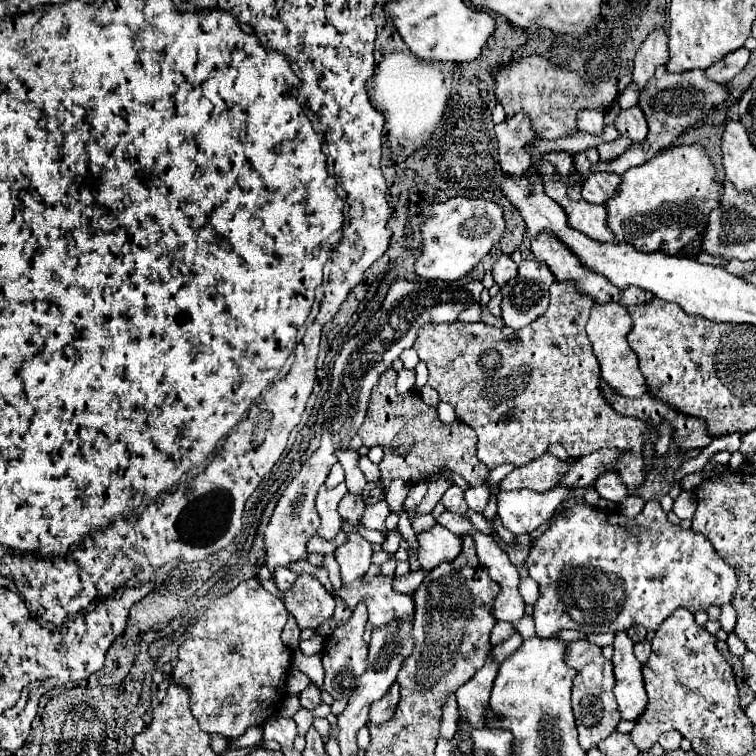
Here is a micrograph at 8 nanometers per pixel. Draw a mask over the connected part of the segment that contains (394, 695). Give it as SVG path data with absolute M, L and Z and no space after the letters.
M393 683L389 687L389 691L371 705L371 711L369 711L369 723L385 723L387 719L393 717L395 709L397 709L397 701L399 701L399 683Z

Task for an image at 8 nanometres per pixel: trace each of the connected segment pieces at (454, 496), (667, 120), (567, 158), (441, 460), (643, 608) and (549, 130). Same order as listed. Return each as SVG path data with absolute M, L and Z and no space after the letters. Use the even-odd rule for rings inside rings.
M453 485L451 489L447 489L447 493L445 493L445 497L443 497L441 503L445 503L445 507L449 511L453 511L453 513L465 513L467 511L463 489L457 487L457 485Z
M659 67L639 95L639 107L645 113L645 119L649 125L649 133L647 133L645 141L631 143L629 149L613 161L599 161L599 165L593 165L587 175L579 175L579 181L585 181L589 175L599 173L599 171L623 175L627 169L647 163L663 147L667 147L675 137L679 137L687 127L693 127L695 121L699 121L699 117L703 117L703 113L709 113L711 109L715 109L715 105L721 105L725 99L727 99L725 85L713 85L713 81L707 81L705 73L699 69L697 71L693 69L691 73L677 75L677 73L667 73L665 67Z
M547 153L547 157L543 157L543 161L549 161L553 163L555 167L555 173L551 175L553 181L559 181L561 177L569 175L573 165L571 165L571 155L569 153Z
M391 367L381 375L379 385L375 385L371 391L365 421L357 431L365 447L381 445L385 451L385 457L379 465L383 485L389 485L389 481L397 477L405 479L407 483L423 483L445 469L461 475L473 487L483 485L489 475L489 469L475 455L478 441L475 431L469 425L463 425L461 421L455 421L453 425L441 423L437 417L437 409L425 405L417 391L397 393L396 379L397 373ZM387 415L405 415L405 417L387 417Z
M657 499L647 501L635 519L627 519L617 511L599 511L585 501L571 503L553 519L535 545L531 545L525 567L529 577L539 585L539 599L533 603L533 617L535 633L543 639L559 629L575 629L587 635L607 631L617 633L627 631L633 625L643 625L647 631L655 631L675 609L685 607L695 613L697 609L707 609L711 605L721 607L731 601L737 589L735 569L715 553L705 537L669 523Z
M527 55L519 61L497 65L491 75L495 79L495 95L507 117L517 111L527 113L543 139L559 139L563 133L571 133L571 129L575 129L575 113L579 109L605 111L619 95L615 81L601 81L597 87L593 87L593 83L583 81L577 71L557 67L553 61L547 61L547 57L541 55Z

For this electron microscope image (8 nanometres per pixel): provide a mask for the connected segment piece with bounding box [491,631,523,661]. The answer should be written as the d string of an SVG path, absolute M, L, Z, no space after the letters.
M515 631L515 633L505 641L505 643L501 643L501 645L493 647L491 651L493 651L493 655L495 655L495 659L497 659L497 661L503 661L503 659L505 659L505 657L509 657L509 655L511 655L511 653L521 645L521 643L523 643L523 637Z

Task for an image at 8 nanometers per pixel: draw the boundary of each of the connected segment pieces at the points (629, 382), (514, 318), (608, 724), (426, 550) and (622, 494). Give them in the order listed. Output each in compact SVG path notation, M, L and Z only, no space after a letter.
M603 303L591 309L589 321L587 321L587 335L601 367L601 379L617 393L623 393L625 397L639 397L639 393L647 393L647 383L643 381L643 373L639 369L637 357L627 343L627 333L631 331L631 327L633 327L633 321L627 307L617 303Z
M525 259L523 263L517 265L517 277L507 281L501 287L501 319L507 327L511 329L521 329L529 323L533 323L539 315L543 315L549 307L549 285L555 281L553 273L547 269L547 265L543 265L541 261L531 261Z
M587 639L567 643L565 663L577 671L573 679L573 713L579 731L579 745L585 745L585 749L593 749L599 745L599 741L609 737L615 731L617 723L621 721L613 697L613 685L615 685L613 663L601 655L601 647L589 643Z
M435 525L429 531L417 533L417 557L423 569L435 569L443 561L453 561L461 549L461 537L453 531Z
M615 473L599 475L595 479L593 487L595 487L595 491L599 493L601 499L609 499L609 501L615 501L615 503L623 501L629 495L627 489L623 489L623 485L619 485L619 479L615 477Z

